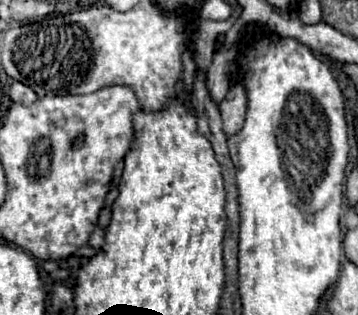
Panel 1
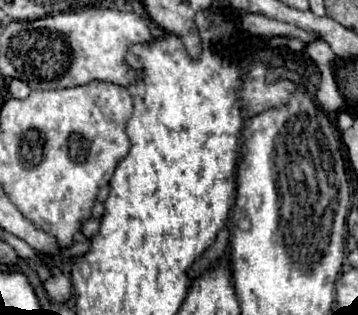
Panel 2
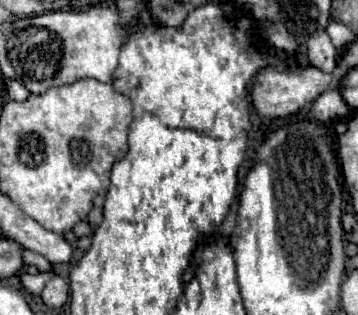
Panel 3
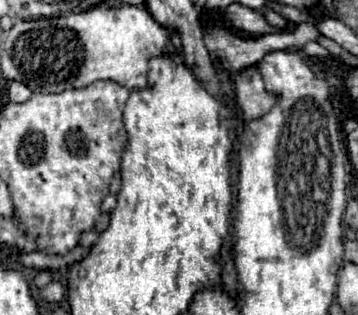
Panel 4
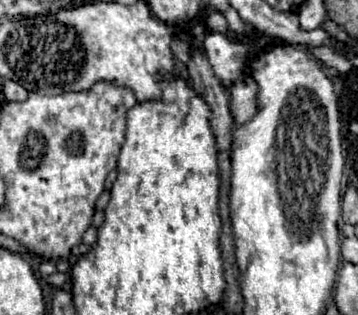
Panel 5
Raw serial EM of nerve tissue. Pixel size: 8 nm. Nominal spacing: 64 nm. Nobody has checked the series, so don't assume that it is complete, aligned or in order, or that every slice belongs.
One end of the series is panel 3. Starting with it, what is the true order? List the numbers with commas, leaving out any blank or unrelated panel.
3, 2, 4, 5, 1

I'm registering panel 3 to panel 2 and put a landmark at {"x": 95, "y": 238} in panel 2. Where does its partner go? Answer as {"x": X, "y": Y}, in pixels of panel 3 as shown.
{"x": 96, "y": 239}

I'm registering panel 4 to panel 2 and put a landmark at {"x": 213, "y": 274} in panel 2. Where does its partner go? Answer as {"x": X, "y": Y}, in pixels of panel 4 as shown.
{"x": 216, "y": 273}

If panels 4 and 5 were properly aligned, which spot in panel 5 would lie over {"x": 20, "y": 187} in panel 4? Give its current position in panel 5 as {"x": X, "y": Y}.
{"x": 19, "y": 192}

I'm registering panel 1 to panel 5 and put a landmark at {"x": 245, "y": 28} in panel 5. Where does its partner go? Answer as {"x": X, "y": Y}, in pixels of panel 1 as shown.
{"x": 249, "y": 24}

